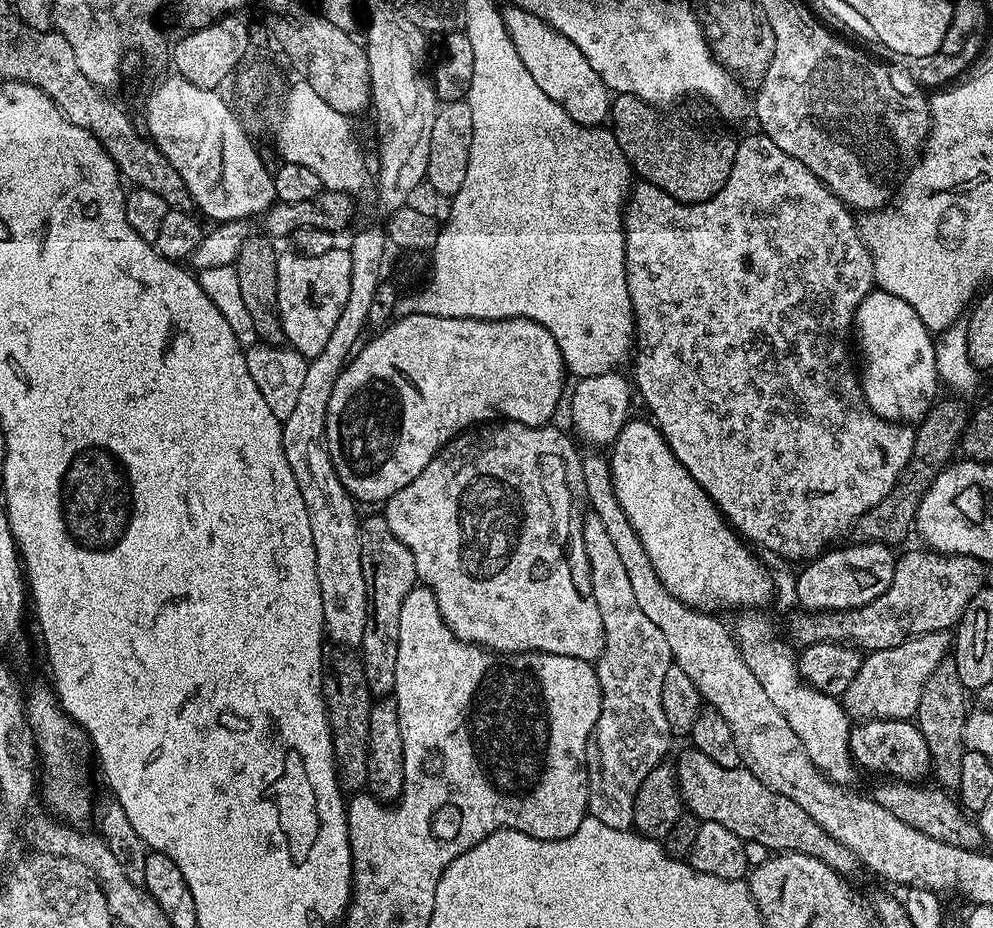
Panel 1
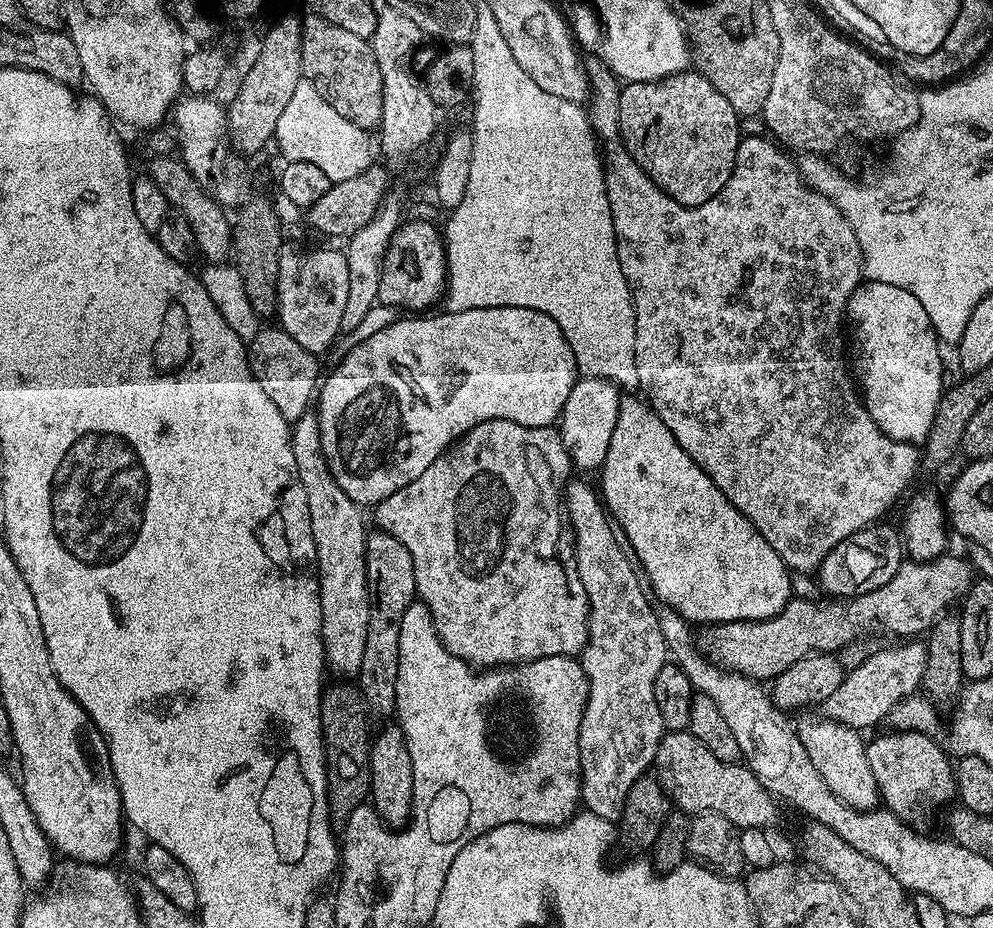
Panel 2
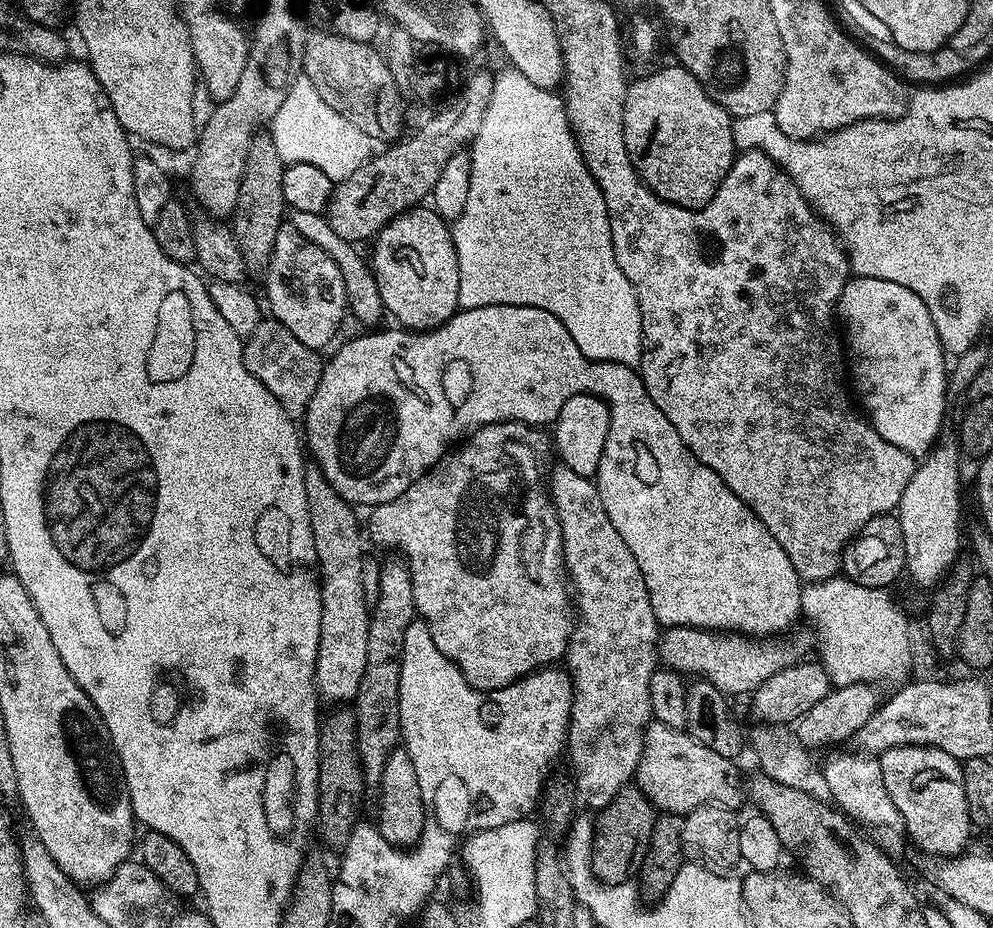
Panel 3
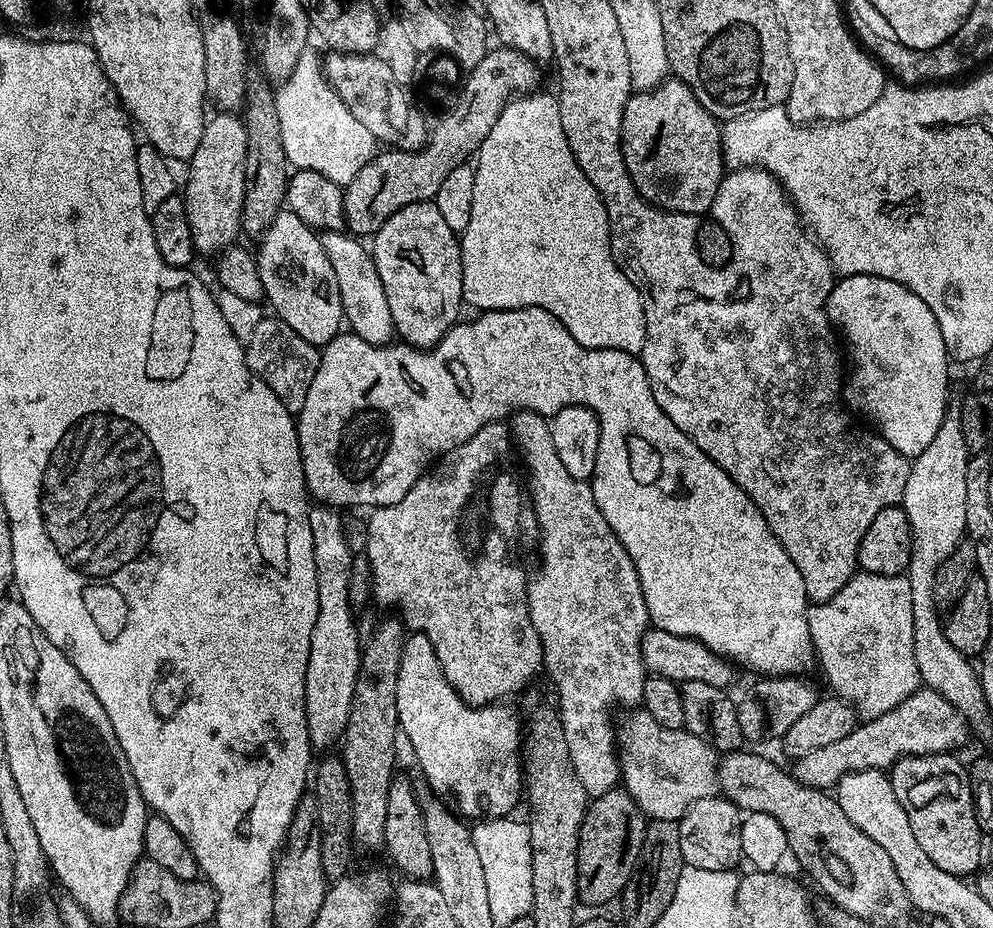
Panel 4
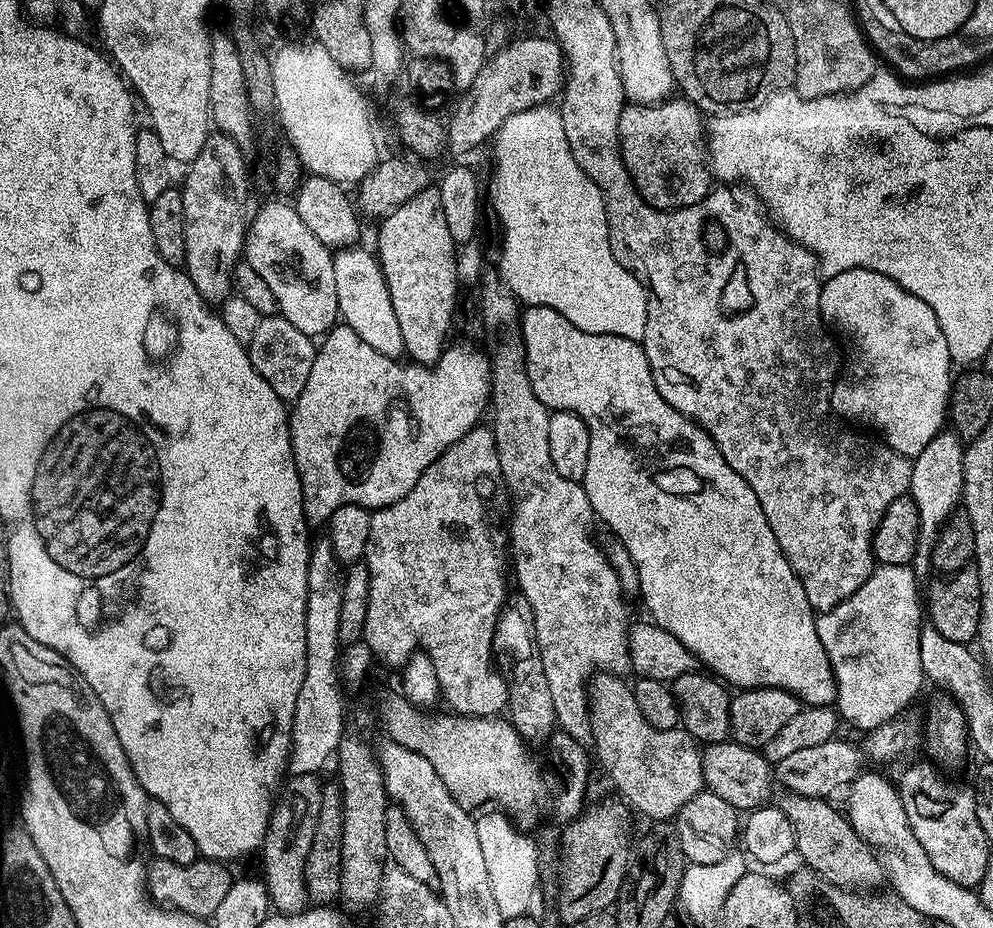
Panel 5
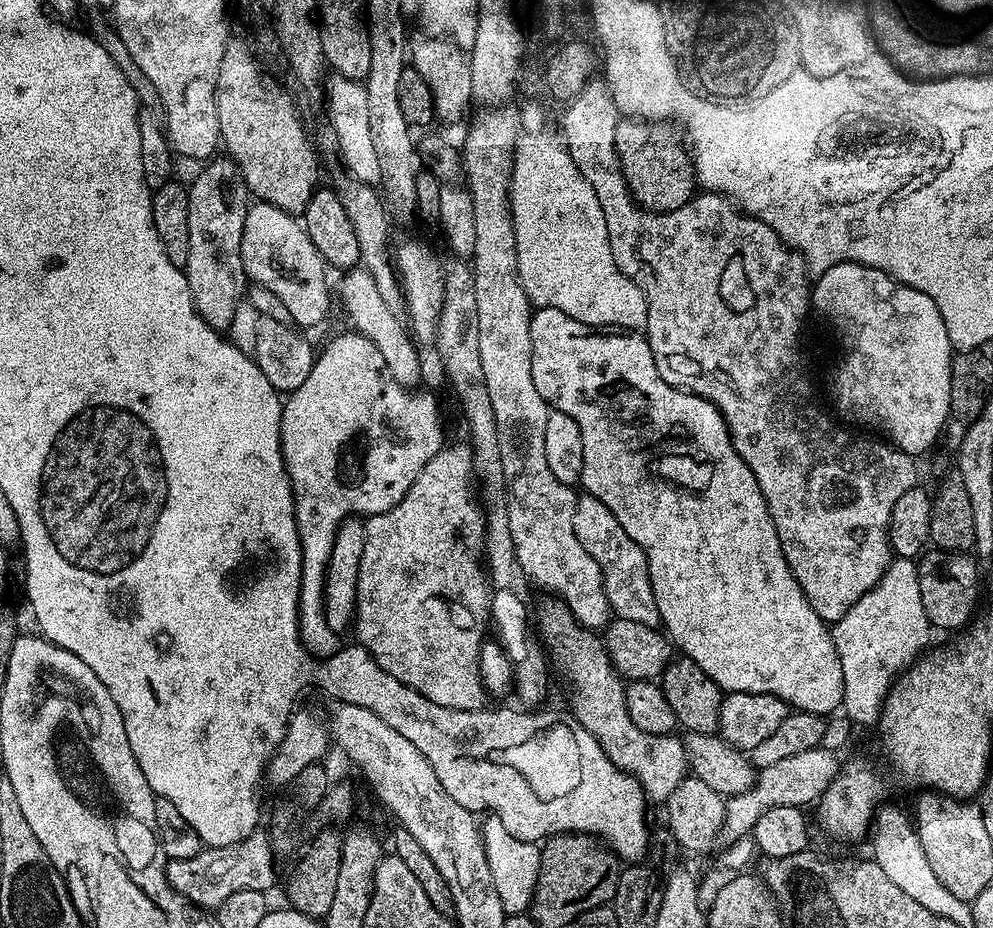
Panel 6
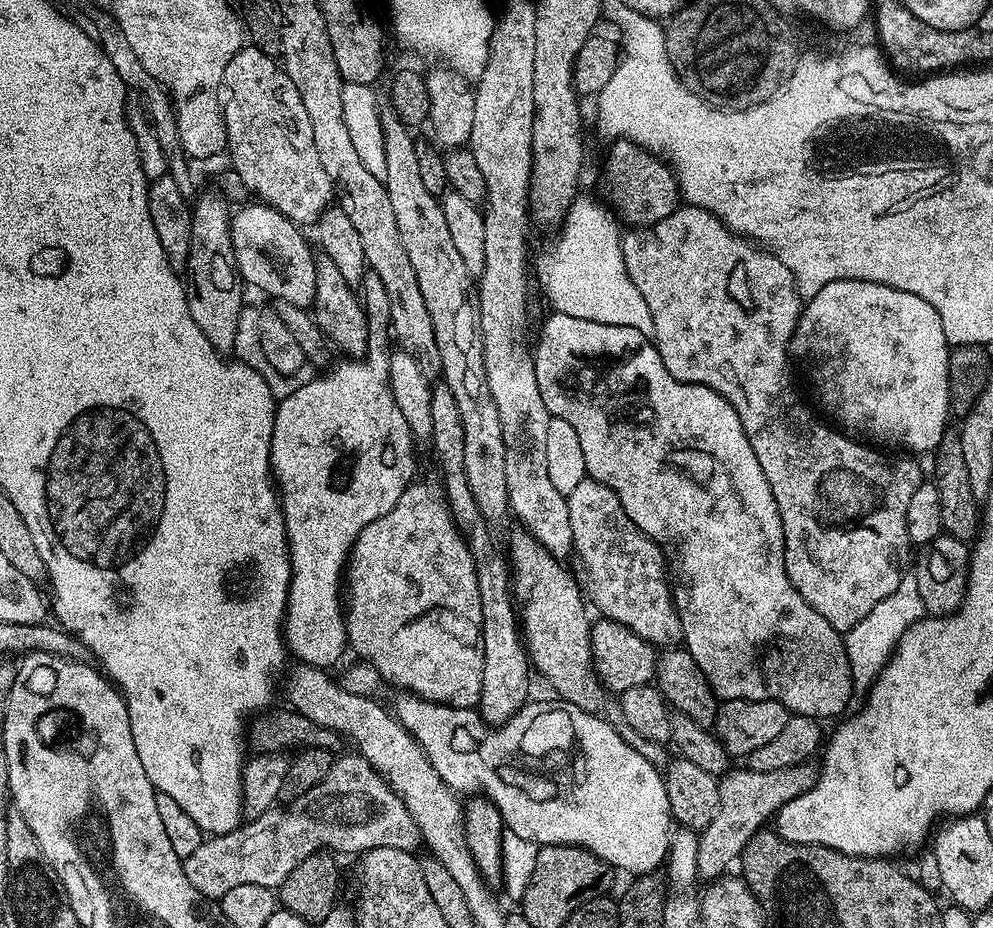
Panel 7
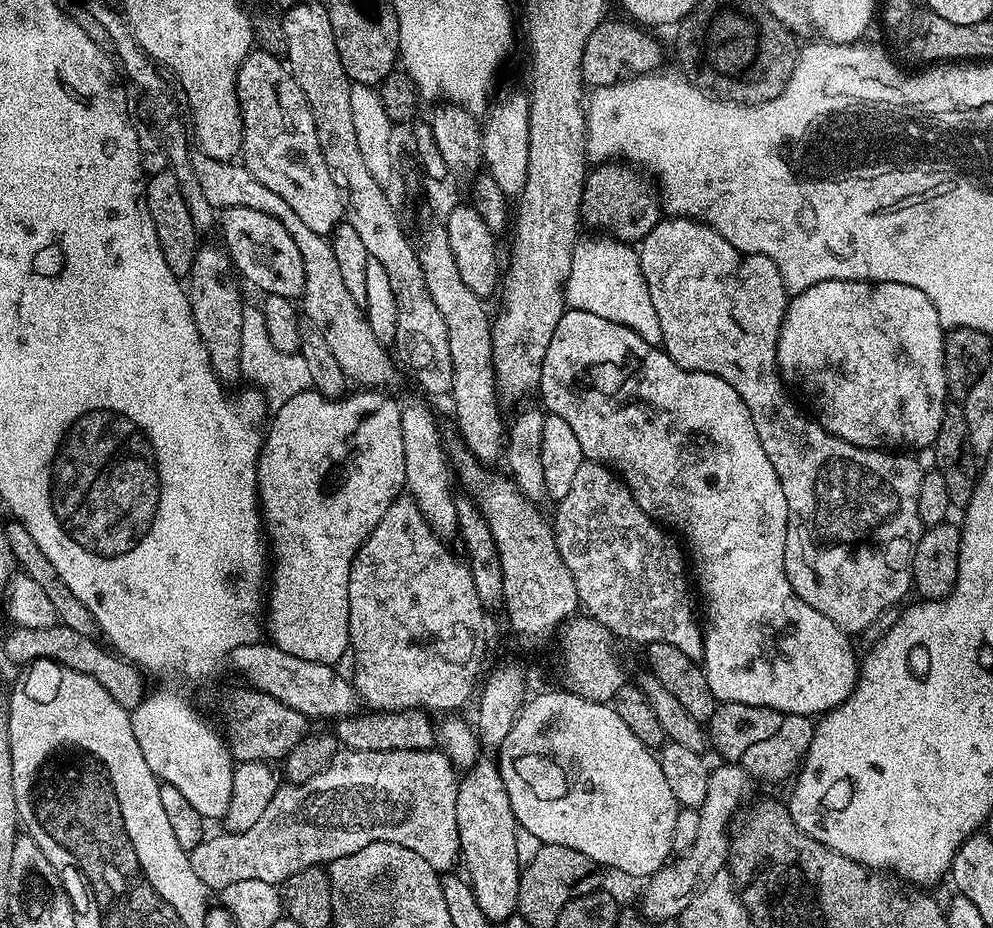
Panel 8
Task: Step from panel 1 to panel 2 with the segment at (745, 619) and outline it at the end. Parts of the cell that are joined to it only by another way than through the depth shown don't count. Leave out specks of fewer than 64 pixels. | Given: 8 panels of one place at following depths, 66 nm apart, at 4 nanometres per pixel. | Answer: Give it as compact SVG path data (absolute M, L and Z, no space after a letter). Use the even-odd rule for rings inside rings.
M827 718L820 720L799 721L800 740L806 746L806 754L810 754L810 762L814 762L814 770L826 782L826 786L842 802L852 808L872 810L881 803L878 782L874 782L874 770L870 770L866 740L857 729L847 728Z

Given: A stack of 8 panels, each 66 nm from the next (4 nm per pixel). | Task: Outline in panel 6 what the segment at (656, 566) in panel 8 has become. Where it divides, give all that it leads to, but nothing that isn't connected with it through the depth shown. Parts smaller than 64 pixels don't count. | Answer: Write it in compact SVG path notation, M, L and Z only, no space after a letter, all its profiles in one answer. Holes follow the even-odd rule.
M584 494L577 499L574 534L578 534L578 542L582 542L590 558L594 558L594 562L598 562L602 570L606 598L613 613L622 620L659 625L660 615L650 586L646 554L622 530L622 526L618 526L618 520L614 518L614 514L610 514L610 510L606 510L606 506L598 502L598 498Z

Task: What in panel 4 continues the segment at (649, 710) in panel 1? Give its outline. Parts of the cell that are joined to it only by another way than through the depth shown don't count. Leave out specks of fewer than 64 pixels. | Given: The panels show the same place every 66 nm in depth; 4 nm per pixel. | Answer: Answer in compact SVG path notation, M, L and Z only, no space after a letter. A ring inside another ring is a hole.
M514 412L510 417L510 435L526 477L530 512L536 515L540 527L540 569L528 581L528 617L544 647L543 671L548 672L556 687L554 704L560 714L562 734L566 734L566 746L570 746L574 774L578 774L578 782L582 782L589 797L595 798L617 787L622 780L617 755L618 728L614 720L612 724L611 708L615 704L636 706L642 698L646 669L640 643L650 627L646 598L630 554L626 554L614 530L610 530L610 522L602 518L598 502L594 502L591 483L570 478L563 468L558 450L554 450L551 423L536 412Z

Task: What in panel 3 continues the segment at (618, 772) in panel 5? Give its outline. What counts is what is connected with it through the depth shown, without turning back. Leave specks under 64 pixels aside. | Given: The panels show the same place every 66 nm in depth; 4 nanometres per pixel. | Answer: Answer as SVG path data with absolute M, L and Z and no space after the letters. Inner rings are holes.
M653 722L644 731L644 749L636 767L634 784L664 814L685 817L704 804L721 804L736 810L740 803L745 803L746 792L732 767L733 761L722 758L722 754L714 754L710 746L702 746L702 742L684 728Z

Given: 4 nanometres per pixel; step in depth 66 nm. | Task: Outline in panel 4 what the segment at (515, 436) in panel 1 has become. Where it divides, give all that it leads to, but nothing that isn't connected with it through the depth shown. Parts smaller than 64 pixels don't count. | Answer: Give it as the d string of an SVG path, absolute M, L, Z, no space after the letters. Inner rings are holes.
M497 422L482 426L474 438L462 442L462 446L454 446L445 456L441 456L431 468L425 472L403 498L398 498L390 506L371 509L368 520L368 564L372 567L372 596L384 610L395 610L400 619L412 632L420 632L434 646L434 654L456 693L467 704L479 706L507 701L507 696L520 692L528 682L535 678L544 667L544 647L528 617L528 581L529 573L524 573L520 560L520 535L524 532L524 512L526 516L526 492L514 463L514 445L507 423Z

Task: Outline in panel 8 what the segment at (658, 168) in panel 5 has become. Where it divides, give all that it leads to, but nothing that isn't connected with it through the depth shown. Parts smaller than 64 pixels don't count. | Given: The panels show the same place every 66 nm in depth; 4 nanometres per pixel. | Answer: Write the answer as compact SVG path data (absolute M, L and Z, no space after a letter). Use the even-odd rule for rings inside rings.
M608 162L589 171L582 190L580 215L583 223L601 228L613 240L639 242L662 219L662 205L657 185L643 171L620 162Z

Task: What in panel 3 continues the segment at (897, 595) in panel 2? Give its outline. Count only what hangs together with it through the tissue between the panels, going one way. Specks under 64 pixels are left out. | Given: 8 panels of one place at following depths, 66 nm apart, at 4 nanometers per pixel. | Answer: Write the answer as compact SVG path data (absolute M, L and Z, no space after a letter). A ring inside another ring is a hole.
M668 626L658 636L658 660L663 667L670 668L688 678L705 680L722 690L725 696L735 698L745 692L755 692L766 678L801 663L808 651L814 648L814 632L811 627L797 627L787 634L767 638L753 638L734 632L690 626Z

